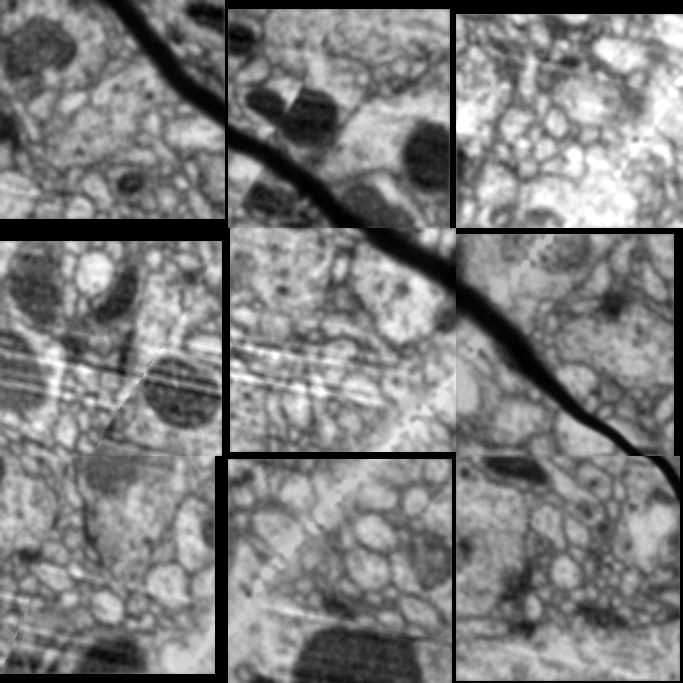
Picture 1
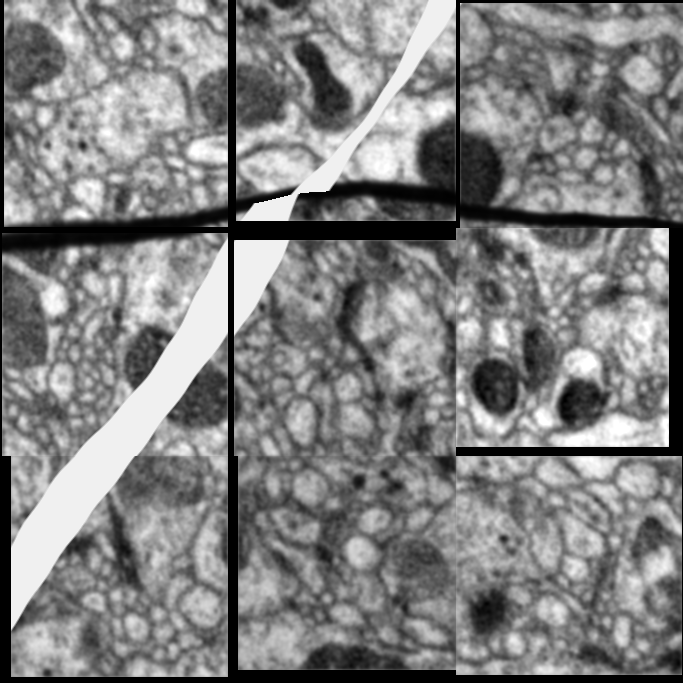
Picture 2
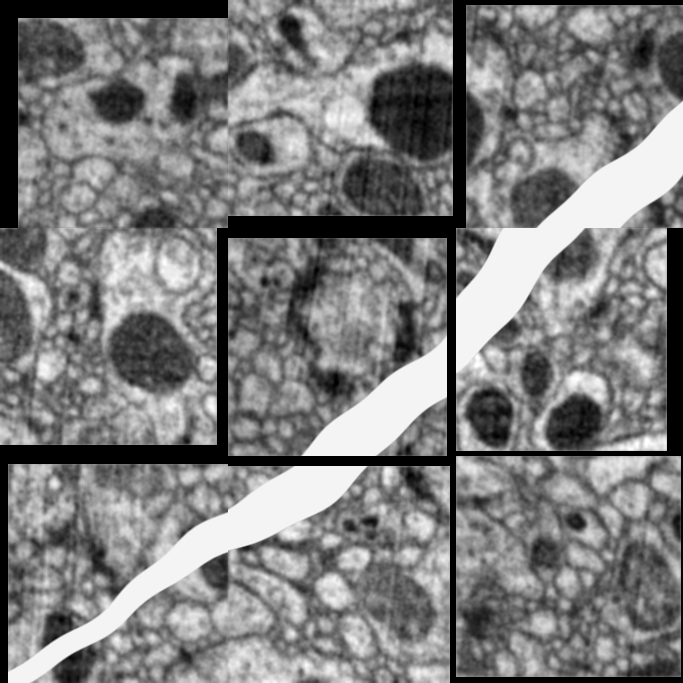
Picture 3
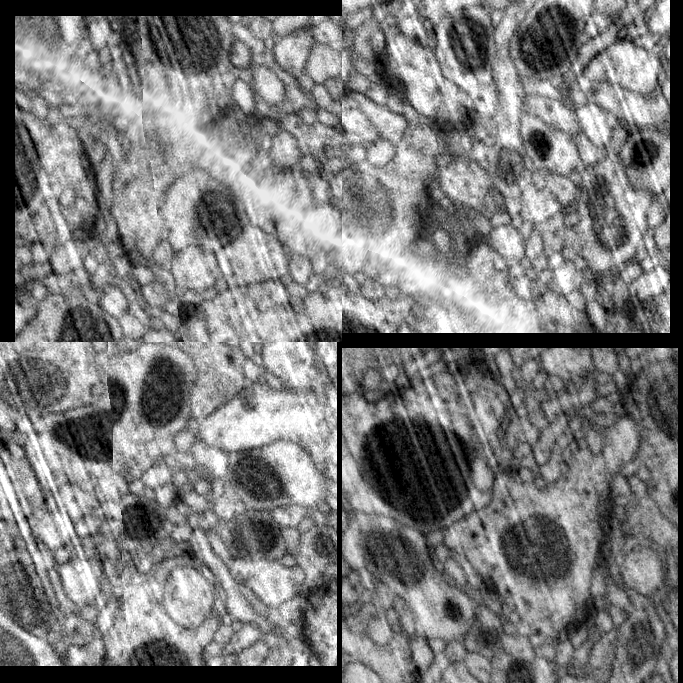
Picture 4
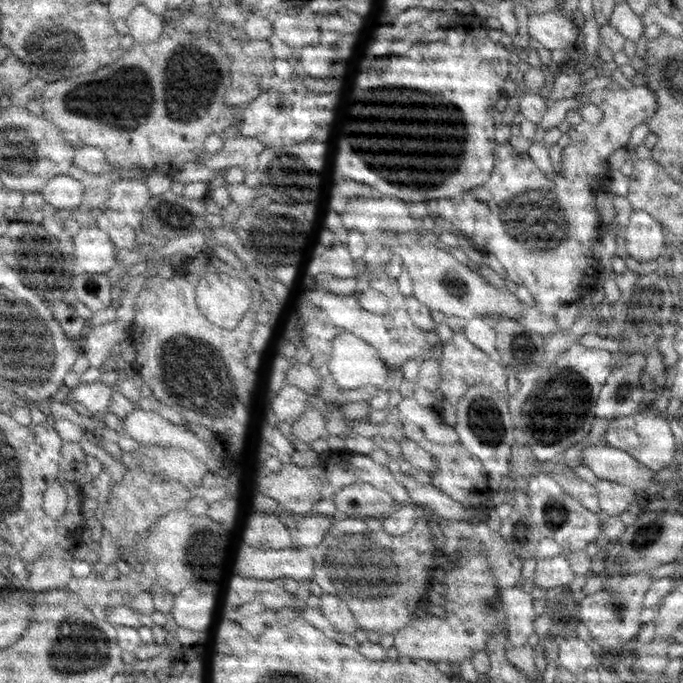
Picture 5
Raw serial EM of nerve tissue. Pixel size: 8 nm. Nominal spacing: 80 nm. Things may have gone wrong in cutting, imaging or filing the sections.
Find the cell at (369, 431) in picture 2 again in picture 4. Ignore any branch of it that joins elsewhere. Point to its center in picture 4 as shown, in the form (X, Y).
(325, 62)

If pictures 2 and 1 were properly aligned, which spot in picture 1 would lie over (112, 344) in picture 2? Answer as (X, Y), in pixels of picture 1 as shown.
(113, 396)

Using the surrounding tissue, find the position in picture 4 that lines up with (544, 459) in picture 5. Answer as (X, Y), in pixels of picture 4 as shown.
(526, 88)

